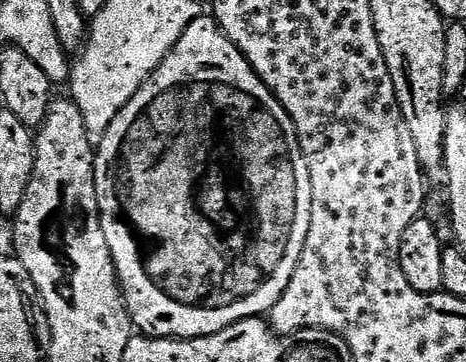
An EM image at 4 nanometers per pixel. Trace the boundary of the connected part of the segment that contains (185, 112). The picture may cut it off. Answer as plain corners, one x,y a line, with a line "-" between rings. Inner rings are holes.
202,17
191,21
191,25
187,25
183,37
179,37
169,56
153,70
151,77
142,85
139,93
131,97
131,101
121,110
119,117
111,121
101,142
96,144
93,172
103,237
107,237
107,249
111,249
125,307
129,310
134,328
140,334
147,335
151,339
198,339
204,335
219,333
224,327
230,327
232,323
264,316
280,301
282,293
287,289
295,273
295,265
299,265
299,257
307,241
307,235
304,233
308,227
307,161
303,157
303,149
299,145
299,137
292,117
283,109
279,100
269,92
269,87
245,60
243,52
227,42
227,37
217,27
214,19
-
203,175
207,175
209,181
209,195
207,195
207,203
203,205
205,209
201,217
195,215
193,211
197,207
195,197
203,189
201,187

